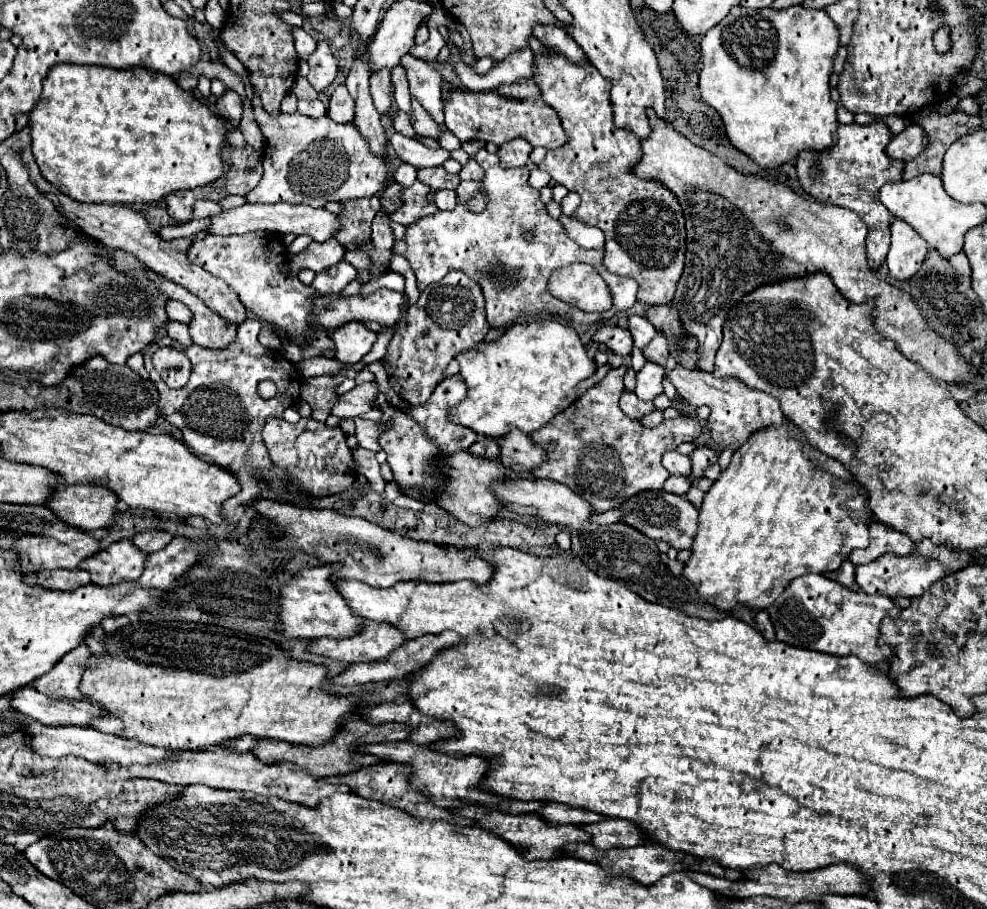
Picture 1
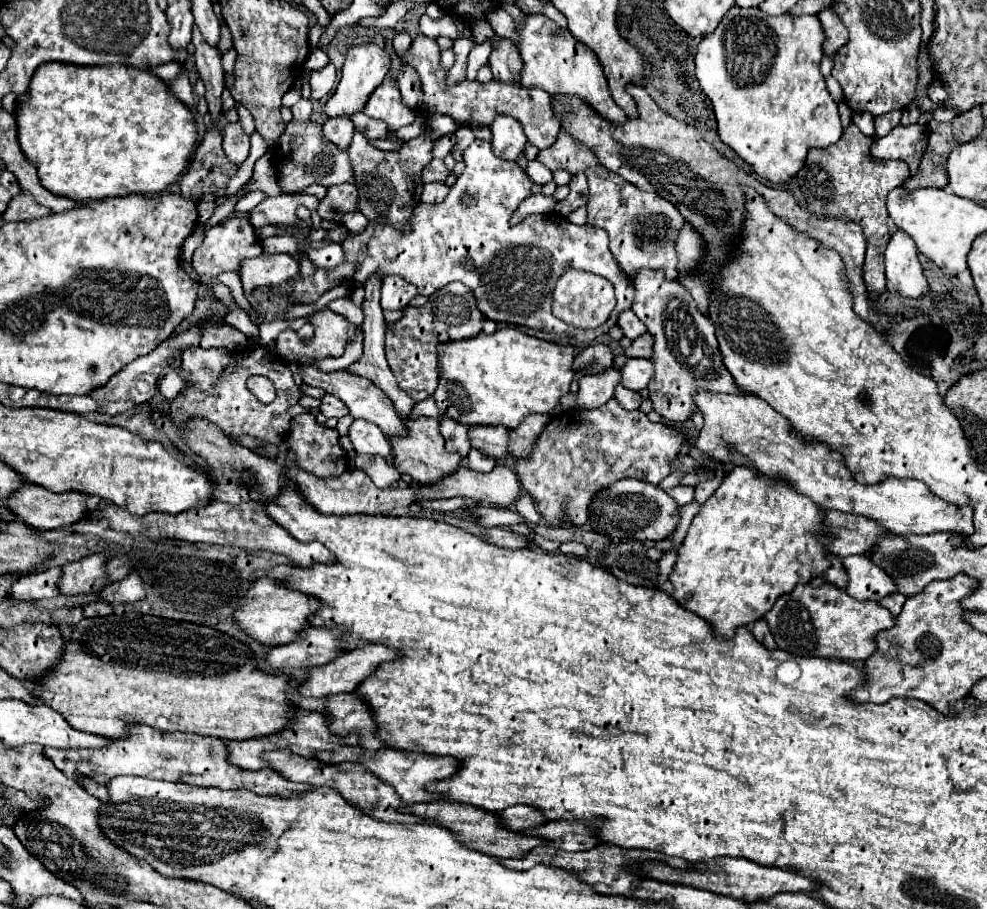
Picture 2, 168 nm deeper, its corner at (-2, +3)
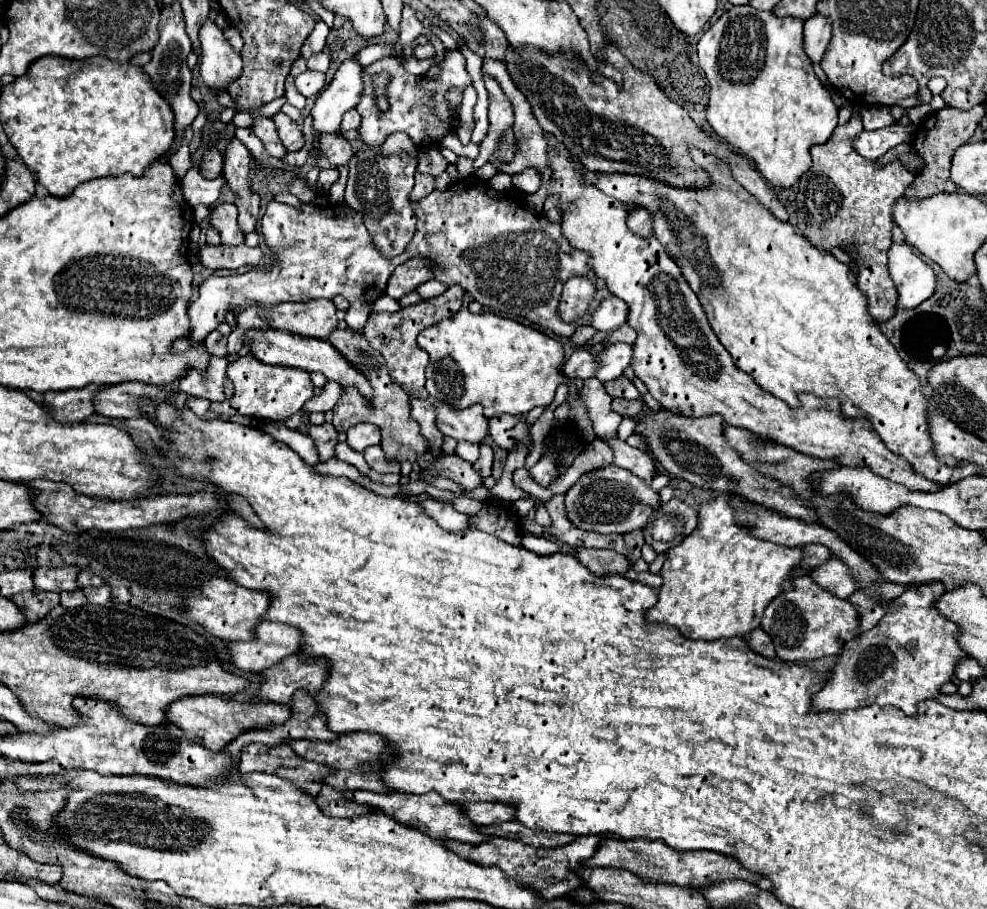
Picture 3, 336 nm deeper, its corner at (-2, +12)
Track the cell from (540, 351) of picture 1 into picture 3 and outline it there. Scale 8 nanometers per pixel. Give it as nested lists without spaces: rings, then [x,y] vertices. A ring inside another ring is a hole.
[[[466,306],[452,318],[422,330],[418,346],[430,354],[426,368],[430,400],[454,408],[482,404],[488,418],[496,414],[528,414],[536,406],[548,406],[556,388],[570,382],[562,374],[564,348],[558,340],[490,312],[472,314]]]

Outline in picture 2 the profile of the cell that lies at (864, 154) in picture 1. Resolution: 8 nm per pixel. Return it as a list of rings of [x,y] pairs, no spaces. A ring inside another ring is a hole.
[[[850,123],[838,143],[826,149],[810,149],[804,167],[798,171],[798,185],[802,185],[802,193],[806,197],[806,209],[820,217],[838,217],[854,221],[862,227],[866,237],[866,261],[864,261],[864,283],[868,289],[868,297],[874,301],[878,295],[886,291],[886,275],[882,253],[890,241],[888,231],[888,211],[886,211],[886,195],[888,191],[902,187],[904,181],[910,179],[908,165],[902,160],[874,161],[868,151],[872,145],[872,137],[860,133],[860,129]]]

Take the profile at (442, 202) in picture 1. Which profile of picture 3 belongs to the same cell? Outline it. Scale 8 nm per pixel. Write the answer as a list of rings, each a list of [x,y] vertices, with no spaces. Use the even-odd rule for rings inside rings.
[[[416,172],[416,184],[414,184],[414,188],[412,188],[410,200],[416,202],[416,200],[420,200],[420,198],[426,198],[432,190],[434,190],[434,176]]]

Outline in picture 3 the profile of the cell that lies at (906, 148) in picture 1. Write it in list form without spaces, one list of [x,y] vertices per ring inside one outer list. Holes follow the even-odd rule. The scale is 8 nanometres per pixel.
[[[892,124],[886,126],[882,130],[872,130],[872,132],[862,132],[858,134],[858,138],[854,140],[854,148],[858,150],[860,156],[868,158],[868,160],[876,160],[880,156],[884,156],[888,150],[892,150],[894,146],[902,144],[902,142],[912,142],[914,140],[914,124]]]

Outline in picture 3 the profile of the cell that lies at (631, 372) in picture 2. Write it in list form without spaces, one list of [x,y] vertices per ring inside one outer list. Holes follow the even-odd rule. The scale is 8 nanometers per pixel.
[[[618,344],[618,346],[608,346],[600,356],[600,368],[596,372],[596,378],[600,382],[608,382],[614,378],[624,376],[624,370],[632,364],[632,346],[626,344]]]

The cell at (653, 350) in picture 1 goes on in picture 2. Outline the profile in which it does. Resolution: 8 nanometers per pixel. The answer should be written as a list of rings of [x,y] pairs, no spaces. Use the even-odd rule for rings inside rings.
[[[644,333],[638,339],[634,339],[628,349],[624,349],[624,355],[626,357],[646,357],[648,359],[650,351],[652,351],[652,337],[648,333]]]

